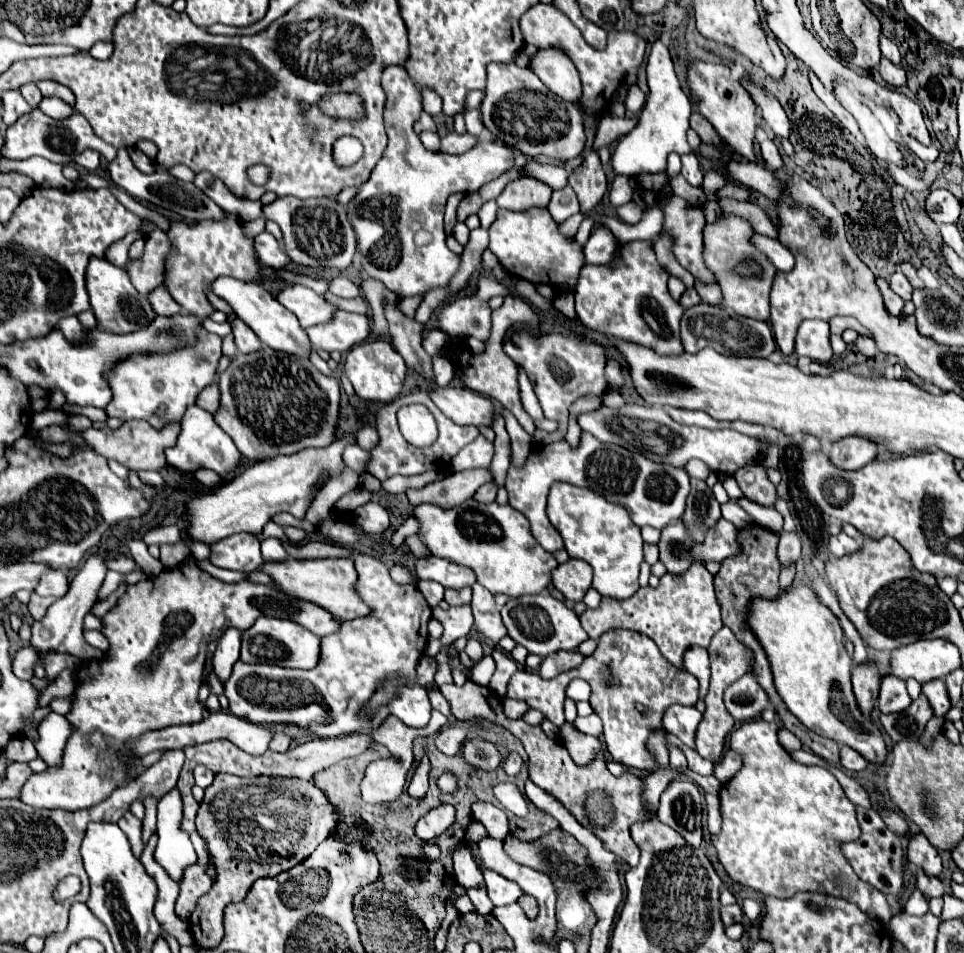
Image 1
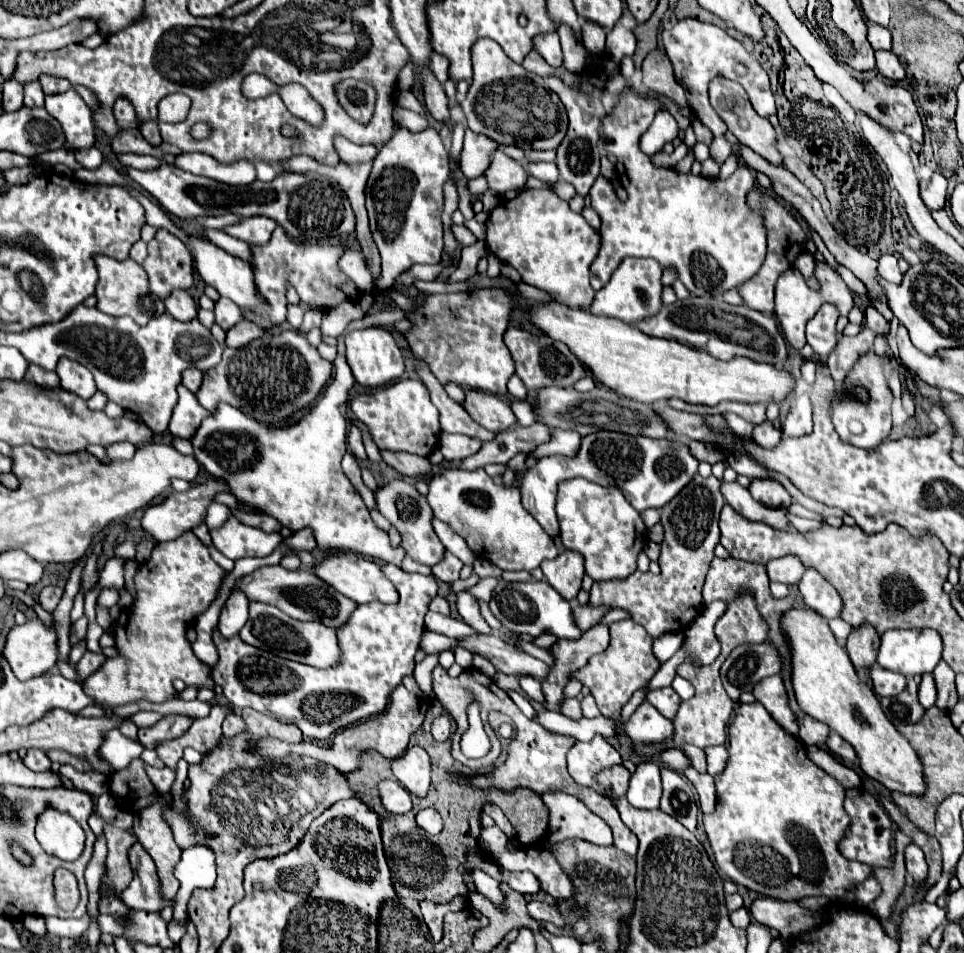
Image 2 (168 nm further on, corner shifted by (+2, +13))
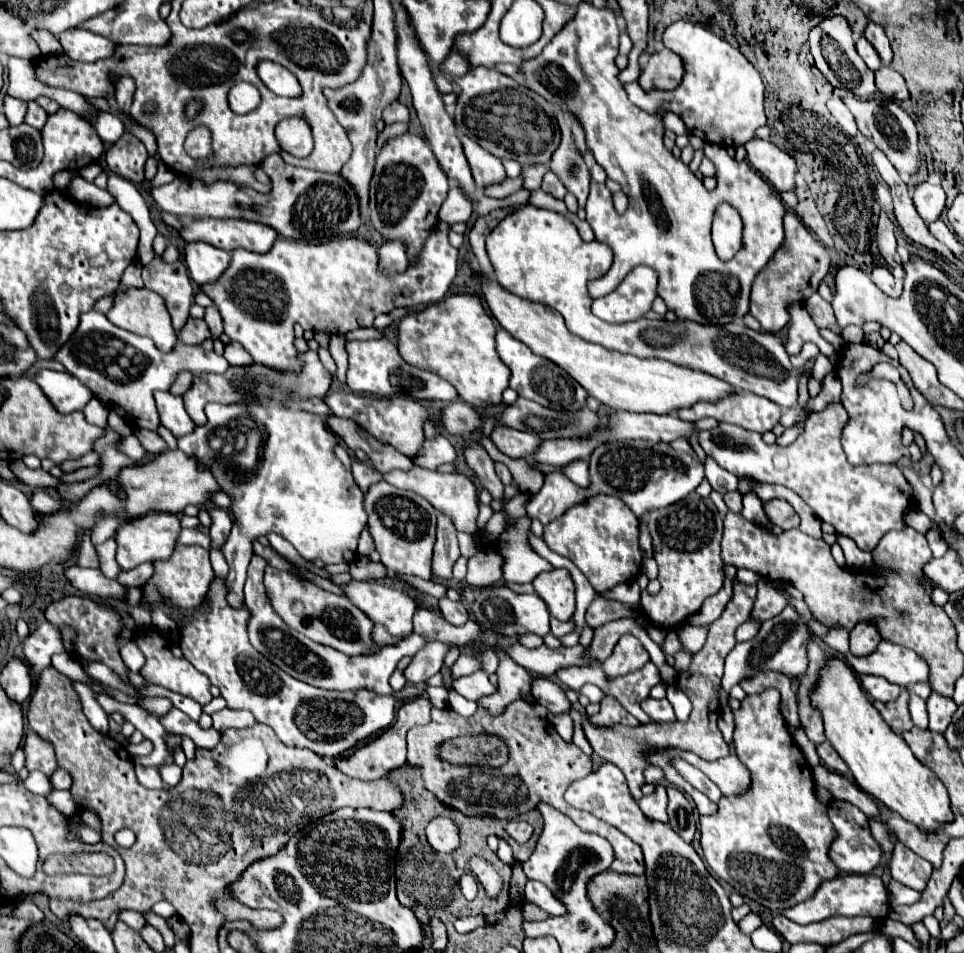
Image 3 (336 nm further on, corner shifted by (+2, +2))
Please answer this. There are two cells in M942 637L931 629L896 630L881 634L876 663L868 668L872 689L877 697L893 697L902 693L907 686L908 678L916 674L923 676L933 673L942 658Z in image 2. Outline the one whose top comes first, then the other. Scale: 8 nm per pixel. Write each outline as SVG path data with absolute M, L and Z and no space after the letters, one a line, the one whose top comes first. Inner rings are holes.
M931 629L896 630L881 634L876 663L882 668L887 668L894 672L899 672L904 677L913 678L916 674L923 676L933 673L934 668L940 663L942 658L942 637L938 632Z
M878 663L872 664L872 667L868 668L868 674L870 674L870 680L872 680L871 688L874 689L877 697L898 696L907 686L907 677L899 672L882 668Z

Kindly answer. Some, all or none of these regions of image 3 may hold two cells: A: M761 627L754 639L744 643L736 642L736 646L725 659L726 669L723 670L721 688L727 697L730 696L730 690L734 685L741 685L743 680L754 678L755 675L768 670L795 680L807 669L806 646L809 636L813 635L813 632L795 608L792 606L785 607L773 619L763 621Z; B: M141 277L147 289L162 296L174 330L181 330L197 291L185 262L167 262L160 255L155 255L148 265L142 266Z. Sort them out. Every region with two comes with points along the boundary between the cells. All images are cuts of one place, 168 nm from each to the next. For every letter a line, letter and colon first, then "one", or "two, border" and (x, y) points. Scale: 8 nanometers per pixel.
A: one
B: one

